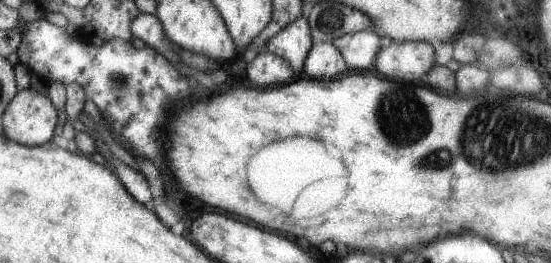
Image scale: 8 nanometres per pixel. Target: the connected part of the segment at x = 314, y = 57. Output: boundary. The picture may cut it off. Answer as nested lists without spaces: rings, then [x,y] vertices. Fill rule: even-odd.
[[[313,44],[305,56],[301,73],[316,80],[337,77],[349,69],[341,52],[333,44]]]

